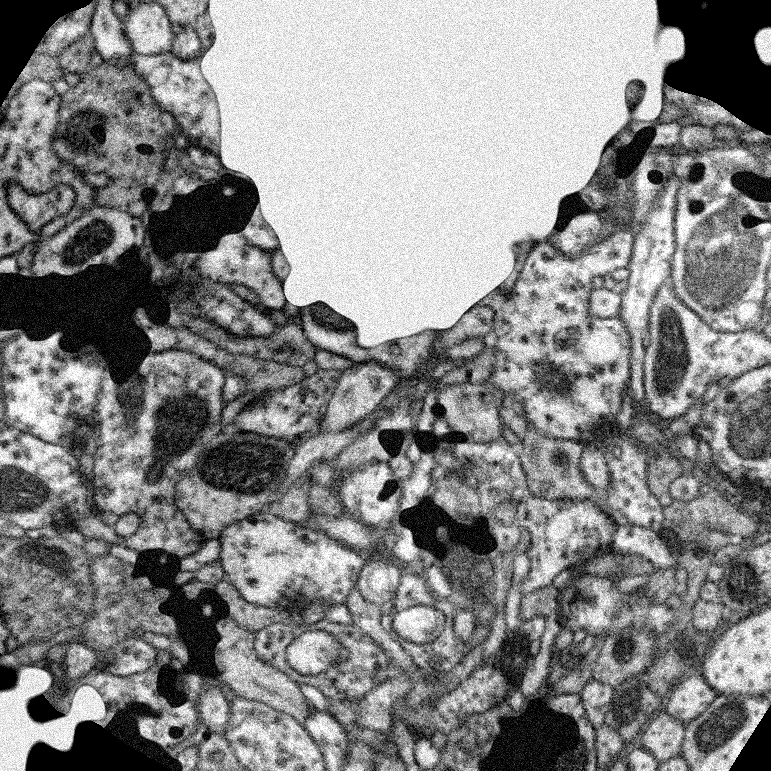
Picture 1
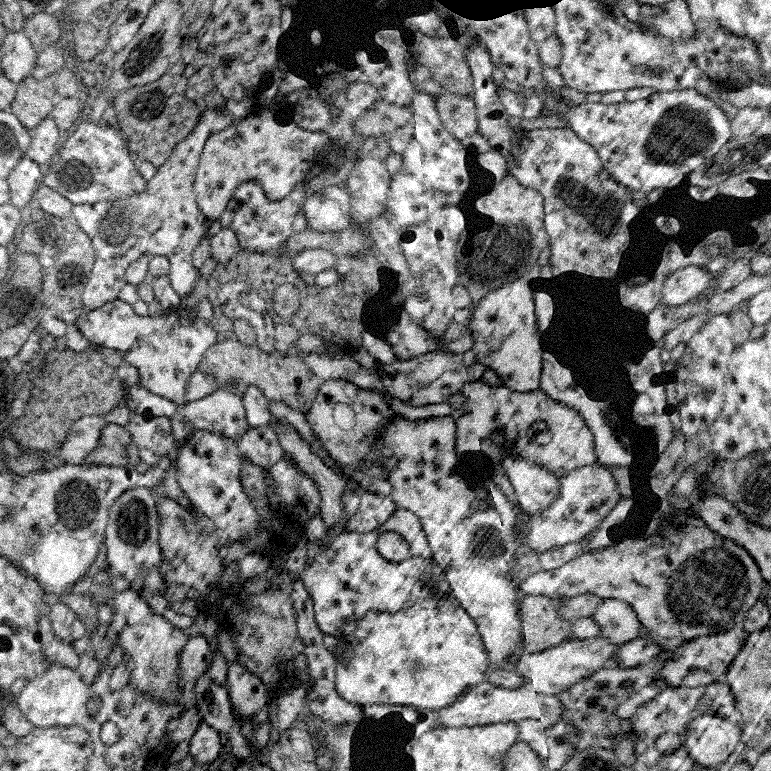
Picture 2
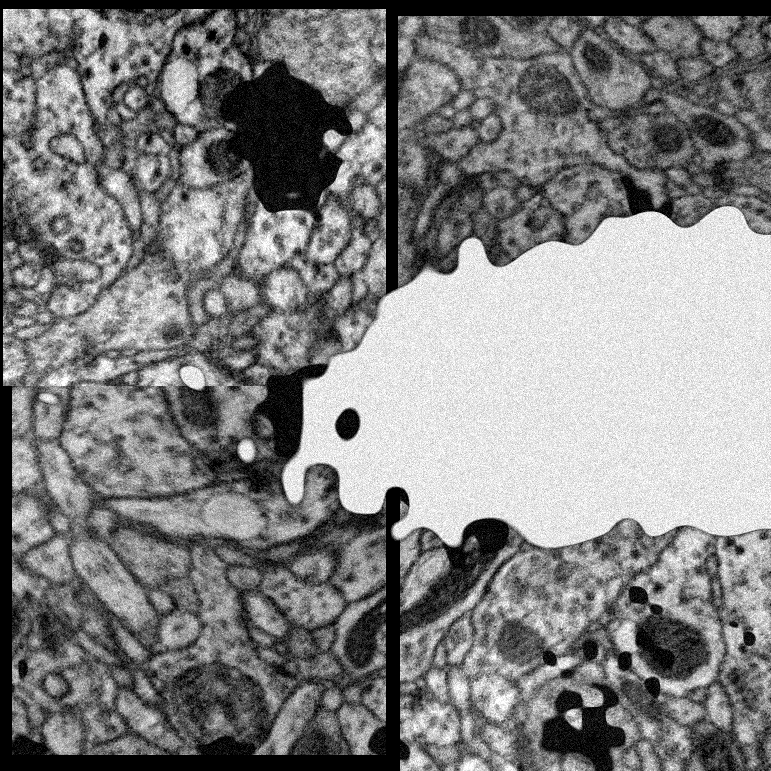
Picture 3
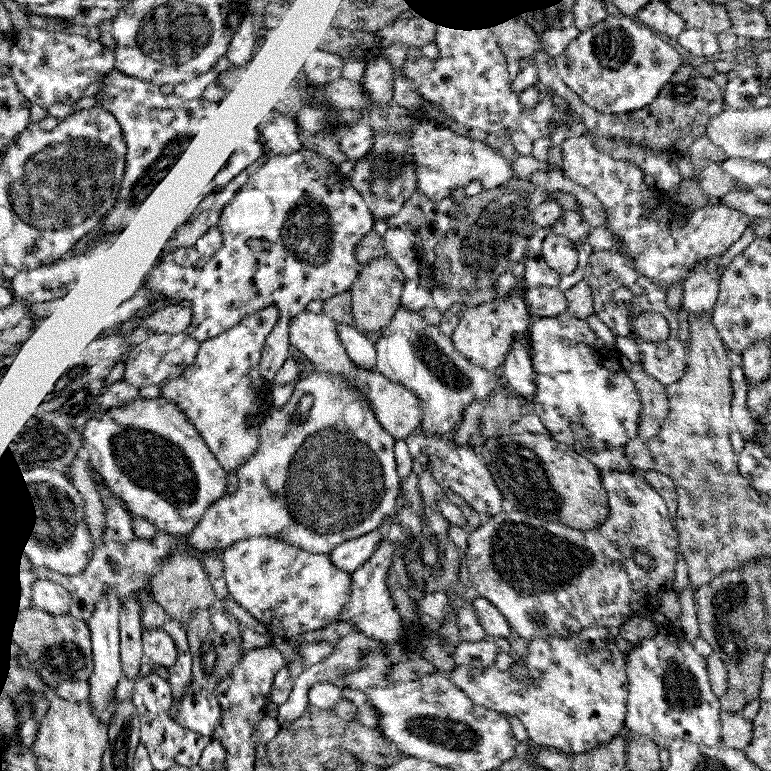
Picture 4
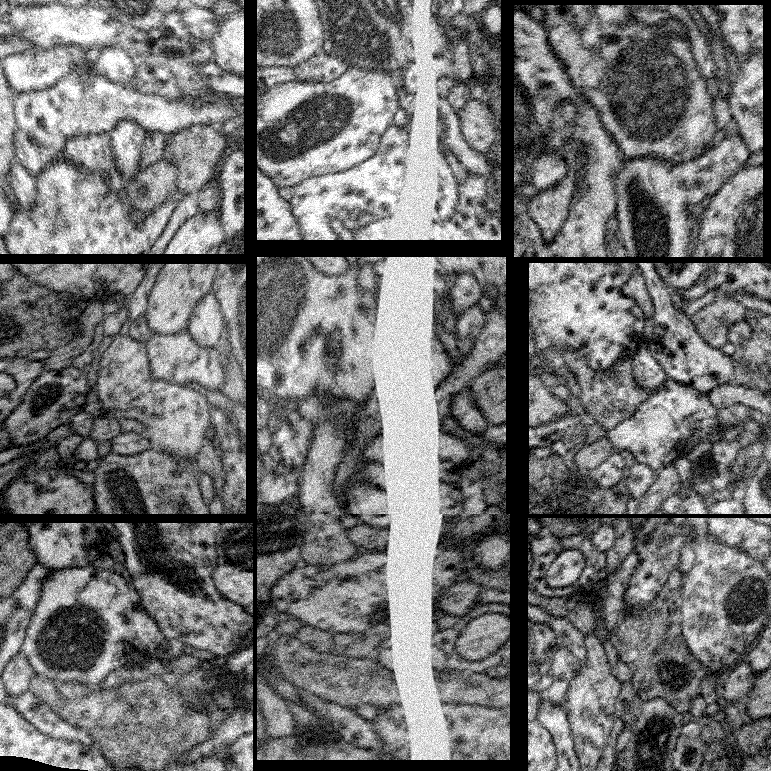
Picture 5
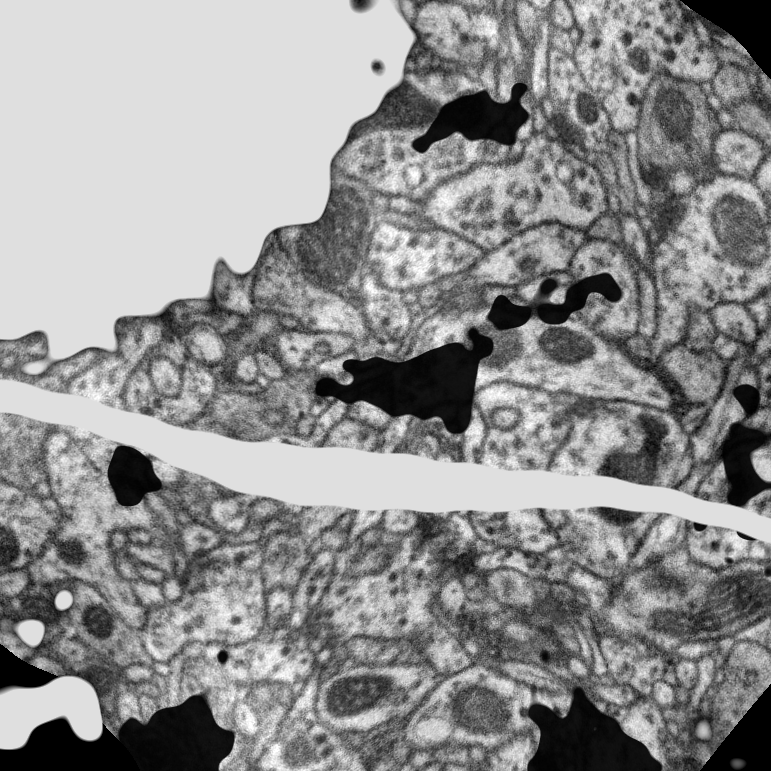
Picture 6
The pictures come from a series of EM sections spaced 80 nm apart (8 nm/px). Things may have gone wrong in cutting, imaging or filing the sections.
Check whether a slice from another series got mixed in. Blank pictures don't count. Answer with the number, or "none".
none

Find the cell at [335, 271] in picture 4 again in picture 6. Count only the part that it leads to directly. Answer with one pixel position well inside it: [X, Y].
[396, 598]

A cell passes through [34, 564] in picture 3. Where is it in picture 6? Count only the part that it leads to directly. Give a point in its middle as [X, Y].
[760, 423]

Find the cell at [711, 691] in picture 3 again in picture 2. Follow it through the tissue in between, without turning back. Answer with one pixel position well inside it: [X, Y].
[755, 95]

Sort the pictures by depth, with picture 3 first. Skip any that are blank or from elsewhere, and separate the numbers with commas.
3, 2, 6, 5, 1, 4

